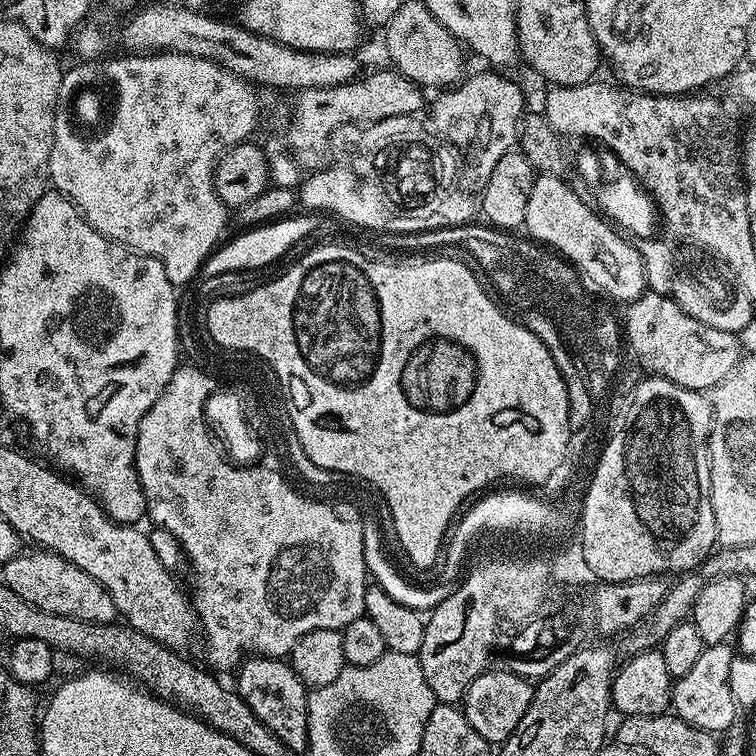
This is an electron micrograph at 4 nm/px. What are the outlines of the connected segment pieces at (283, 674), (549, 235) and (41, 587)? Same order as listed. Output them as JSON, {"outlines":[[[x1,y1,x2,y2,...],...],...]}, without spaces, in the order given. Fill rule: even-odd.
{"outlines":[[[251,655,239,665,235,676,236,691,246,702,246,706,250,706,254,714,258,714,258,719,283,745,290,746,290,750,298,754,307,753,309,689,297,678,291,663,284,658]],[[537,175,533,179,530,202,526,202,523,231,528,231,525,233,532,240,555,250,560,256,564,255,564,260,597,293,605,292,600,294,609,301,637,300,644,295,648,284,644,262,635,243,621,235,592,204,593,209,570,185,564,183,568,182,559,176]],[[25,551,2,566,3,583,7,584,10,590,14,590,14,594,42,610,58,612,62,616,73,616,76,620,95,620,102,624,110,624,117,619,114,598,110,598,106,586,102,586,100,580,90,578,86,570,78,570,78,566,62,559,61,556,55,556,53,552,32,551,36,552]]]}

